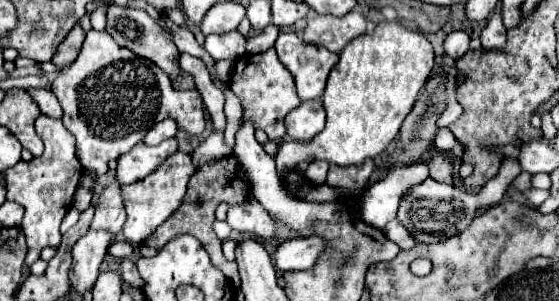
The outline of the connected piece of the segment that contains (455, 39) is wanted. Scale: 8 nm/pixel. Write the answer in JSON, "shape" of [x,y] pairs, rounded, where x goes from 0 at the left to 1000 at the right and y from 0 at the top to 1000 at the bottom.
{"shape":[[[803,106],[796,126],[796,173],[807,193],[825,193],[839,166],[839,113],[835,106]]]}

